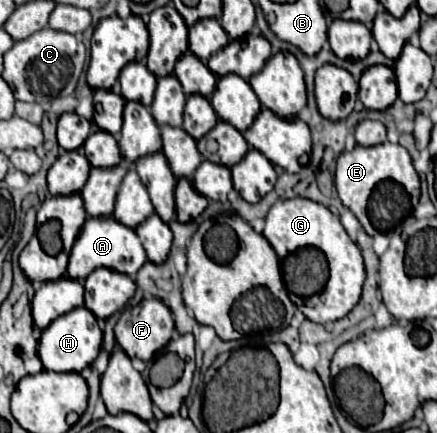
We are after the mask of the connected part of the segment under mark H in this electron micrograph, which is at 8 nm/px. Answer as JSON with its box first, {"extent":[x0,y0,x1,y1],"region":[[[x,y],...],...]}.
{"extent":[38,307,102,373],"region":[[[78,307],[78,309],[72,309],[70,313],[54,319],[44,329],[44,333],[38,341],[38,355],[44,363],[44,369],[48,369],[48,371],[80,373],[84,367],[94,363],[94,359],[98,357],[100,345],[102,345],[102,329],[98,325],[96,315],[86,307]]]}

